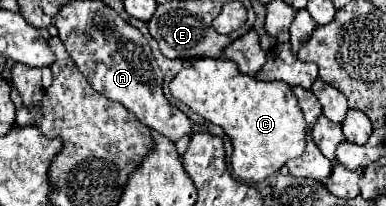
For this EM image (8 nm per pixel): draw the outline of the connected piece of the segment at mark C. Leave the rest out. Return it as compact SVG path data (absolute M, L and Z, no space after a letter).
M203 57L179 71L169 83L169 89L171 95L191 111L221 125L233 143L233 173L245 183L263 181L279 171L289 159L301 157L305 151L307 123L291 87L283 81L257 81L251 75L243 75L229 59Z

